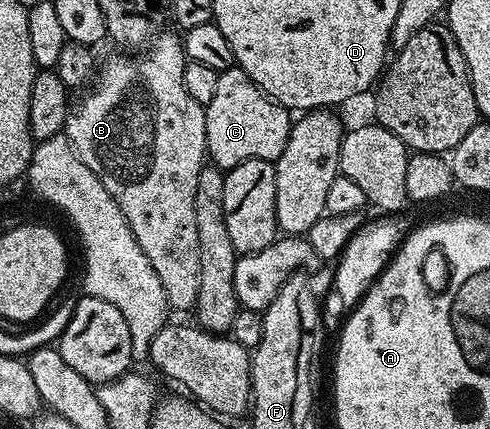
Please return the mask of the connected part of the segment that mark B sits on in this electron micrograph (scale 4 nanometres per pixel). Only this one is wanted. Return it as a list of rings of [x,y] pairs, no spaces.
[[[167,33],[161,34],[159,38],[155,40],[151,45],[143,48],[139,53],[116,53],[112,60],[105,65],[101,66],[99,70],[95,72],[94,82],[91,84],[88,96],[81,101],[80,104],[75,104],[74,109],[69,110],[68,119],[64,123],[63,134],[67,135],[69,142],[72,143],[73,149],[76,151],[78,157],[81,158],[87,168],[92,173],[96,174],[99,181],[102,181],[102,185],[106,187],[106,192],[110,193],[114,201],[118,203],[118,208],[122,211],[122,217],[126,217],[126,225],[130,225],[130,233],[134,233],[134,241],[138,241],[138,249],[142,249],[142,253],[146,253],[146,261],[150,261],[150,265],[154,265],[154,273],[158,273],[158,281],[162,281],[162,289],[166,289],[166,301],[169,308],[173,312],[176,311],[188,311],[191,312],[196,305],[196,298],[198,297],[198,277],[200,276],[200,258],[198,257],[198,227],[194,225],[194,193],[198,189],[198,173],[206,165],[206,156],[208,154],[208,146],[206,145],[206,117],[204,116],[205,104],[194,101],[194,97],[190,97],[190,93],[186,93],[186,85],[182,85],[182,73],[184,72],[184,64],[186,62],[186,56],[184,54],[184,45],[179,34],[167,35]]]

